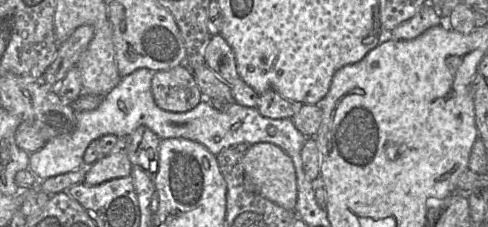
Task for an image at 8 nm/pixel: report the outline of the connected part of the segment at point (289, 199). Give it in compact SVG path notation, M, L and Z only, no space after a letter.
M256 143L251 145L243 156L246 188L272 201L278 206L293 211L297 202L296 173L291 158L277 145Z

